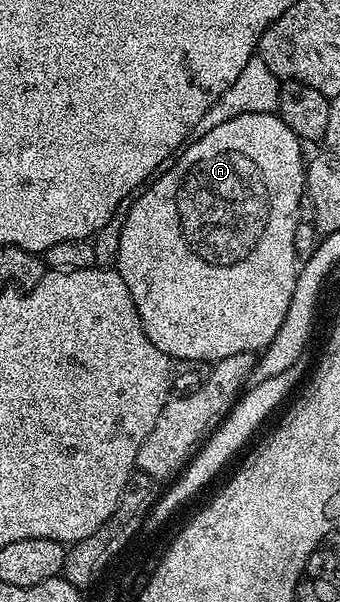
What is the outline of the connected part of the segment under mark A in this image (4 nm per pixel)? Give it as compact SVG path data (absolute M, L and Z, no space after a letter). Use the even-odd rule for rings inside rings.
M246 113L239 115L210 129L210 133L193 138L183 148L179 158L163 172L165 175L161 174L153 178L131 200L132 208L129 209L128 215L123 216L122 241L118 241L118 253L114 267L120 272L122 281L126 281L126 289L130 289L130 297L134 301L146 337L150 337L152 344L163 355L176 361L181 359L215 361L222 357L234 357L234 353L246 353L247 351L260 353L270 347L290 307L298 272L296 227L298 228L300 223L300 202L306 197L306 158L304 159L303 149L305 150L302 140L286 126L279 114Z

